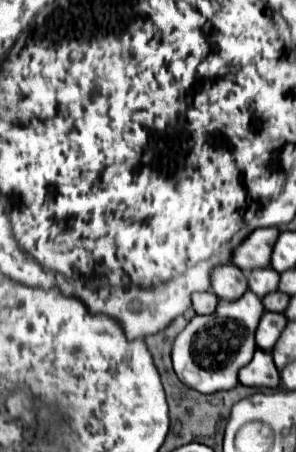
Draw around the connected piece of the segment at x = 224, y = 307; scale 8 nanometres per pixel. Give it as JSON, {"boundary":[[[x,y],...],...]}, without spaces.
{"boundary":[[[244,292],[238,300],[232,302],[218,302],[216,310],[208,316],[194,316],[186,328],[174,338],[172,344],[172,362],[174,362],[174,372],[178,374],[180,382],[186,384],[188,388],[194,388],[202,394],[212,394],[218,390],[230,390],[238,384],[238,370],[246,366],[252,360],[252,352],[256,350],[254,342],[254,330],[256,324],[260,322],[260,316],[264,314],[264,306],[260,304],[260,298],[254,292]]]}

